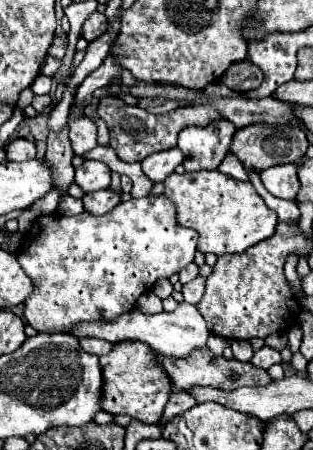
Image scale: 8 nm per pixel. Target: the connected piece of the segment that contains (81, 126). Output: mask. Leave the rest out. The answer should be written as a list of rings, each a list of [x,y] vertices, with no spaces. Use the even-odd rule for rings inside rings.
[[[78,118],[70,122],[70,140],[76,154],[86,154],[98,146],[96,140],[96,124],[90,118]]]

